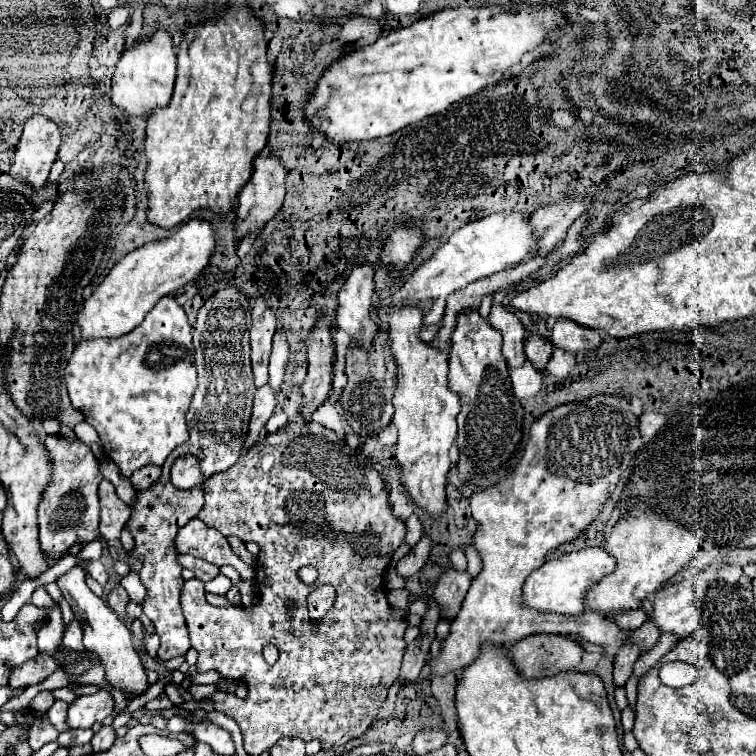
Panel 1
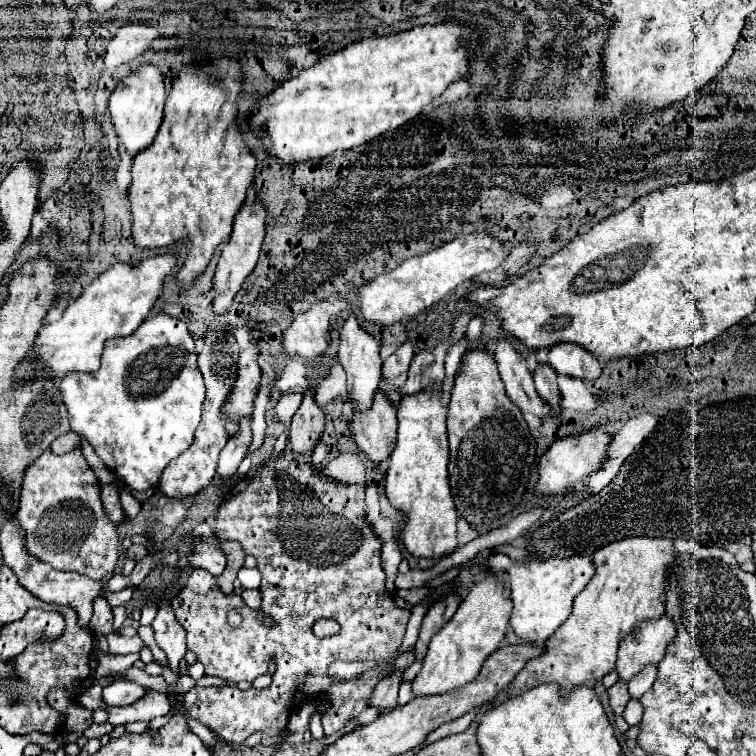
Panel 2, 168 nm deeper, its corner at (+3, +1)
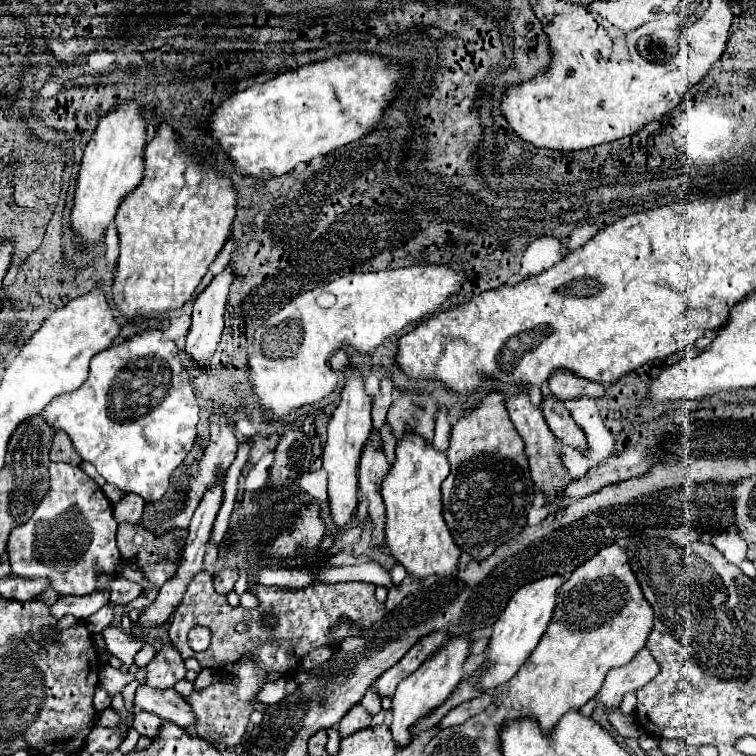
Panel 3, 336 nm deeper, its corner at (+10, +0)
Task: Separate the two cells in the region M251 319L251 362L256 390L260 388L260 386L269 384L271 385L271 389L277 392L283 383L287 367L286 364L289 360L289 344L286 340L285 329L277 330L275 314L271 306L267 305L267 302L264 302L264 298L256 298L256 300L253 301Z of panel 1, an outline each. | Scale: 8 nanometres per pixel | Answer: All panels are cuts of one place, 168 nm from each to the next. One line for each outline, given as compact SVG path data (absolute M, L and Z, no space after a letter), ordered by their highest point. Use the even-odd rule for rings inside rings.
M264 298L253 301L251 312L251 362L256 390L268 384L269 358L273 349L273 335L277 331L277 321L271 306Z
M285 329L275 331L273 335L273 349L269 358L269 378L268 384L275 392L280 390L286 371L289 344L286 340Z

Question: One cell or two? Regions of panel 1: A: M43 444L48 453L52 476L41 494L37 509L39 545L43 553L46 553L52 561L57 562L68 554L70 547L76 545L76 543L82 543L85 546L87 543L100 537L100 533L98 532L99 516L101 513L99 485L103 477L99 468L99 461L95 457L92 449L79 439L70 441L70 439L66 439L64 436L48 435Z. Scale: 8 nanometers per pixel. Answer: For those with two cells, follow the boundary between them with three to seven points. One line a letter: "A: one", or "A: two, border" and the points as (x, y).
A: one

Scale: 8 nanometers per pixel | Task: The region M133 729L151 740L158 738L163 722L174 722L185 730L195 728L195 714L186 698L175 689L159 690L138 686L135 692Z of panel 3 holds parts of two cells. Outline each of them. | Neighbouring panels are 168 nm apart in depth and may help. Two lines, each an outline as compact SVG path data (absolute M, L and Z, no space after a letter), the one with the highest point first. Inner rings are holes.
M141 684L135 692L133 703L136 711L154 713L155 716L162 718L163 722L174 722L185 730L195 728L195 714L191 705L173 688L159 690Z
M137 710L133 718L133 729L136 729L140 736L151 740L158 738L158 734L161 732L161 728L163 728L162 718L144 710Z

